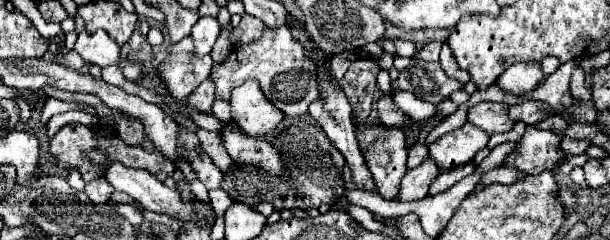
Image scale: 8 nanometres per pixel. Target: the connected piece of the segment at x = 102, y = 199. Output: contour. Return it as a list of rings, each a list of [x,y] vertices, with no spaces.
[[[95,178],[85,186],[85,194],[89,196],[89,200],[93,204],[109,204],[113,188],[109,186],[109,182],[105,178]]]

